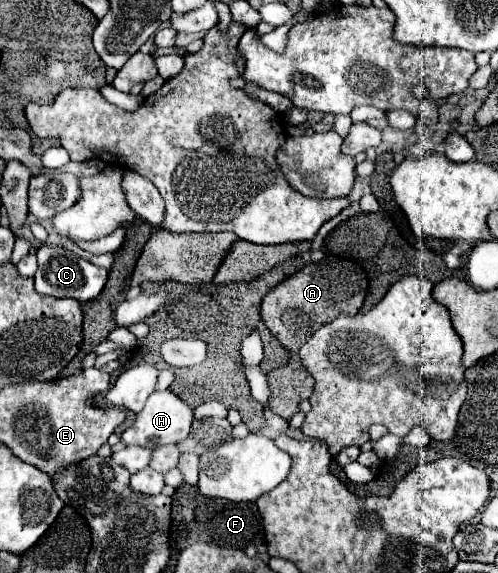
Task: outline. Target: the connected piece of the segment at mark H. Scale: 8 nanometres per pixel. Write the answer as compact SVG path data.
M156 391L148 397L144 409L136 415L134 425L122 433L122 443L140 445L140 447L148 447L148 449L180 443L188 437L192 421L194 421L194 413L180 397L176 397L172 391Z

